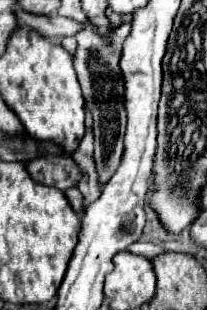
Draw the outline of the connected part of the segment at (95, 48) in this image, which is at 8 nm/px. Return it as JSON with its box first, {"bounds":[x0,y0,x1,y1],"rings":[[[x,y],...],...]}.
{"bounds":[74,26,126,186],"rings":[[[84,26],[80,34],[76,34],[78,50],[74,54],[74,68],[78,72],[78,80],[82,86],[82,94],[88,100],[88,106],[94,114],[94,162],[98,172],[98,184],[104,186],[112,174],[116,172],[122,158],[122,140],[126,130],[126,110],[124,110],[124,80],[118,68],[120,52],[112,46],[110,40],[96,34],[92,26]]]}

